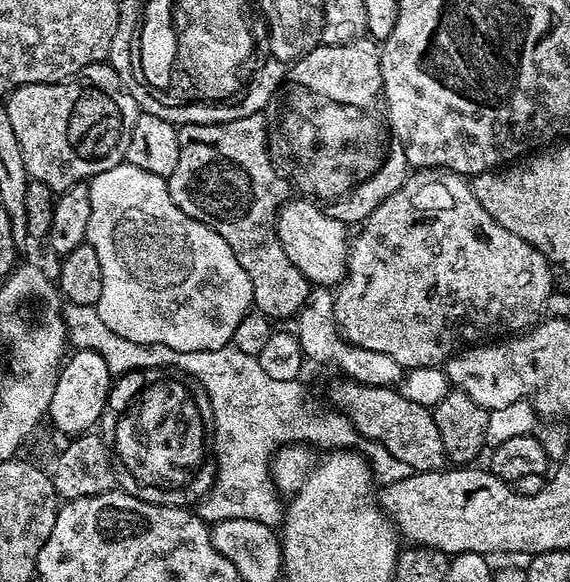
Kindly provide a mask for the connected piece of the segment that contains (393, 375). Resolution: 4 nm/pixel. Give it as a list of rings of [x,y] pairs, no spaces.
[[[314,285],[309,291],[305,307],[295,316],[295,333],[306,359],[312,362],[330,362],[342,370],[346,379],[361,382],[364,386],[393,386],[400,383],[403,367],[383,352],[371,352],[371,348],[359,348],[348,342],[333,320],[333,294],[324,286]]]

